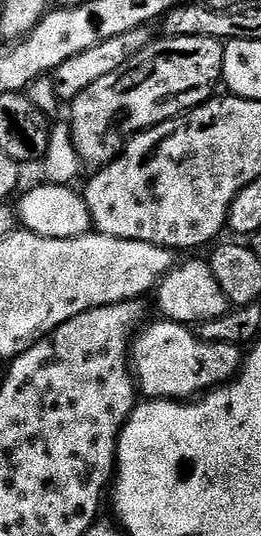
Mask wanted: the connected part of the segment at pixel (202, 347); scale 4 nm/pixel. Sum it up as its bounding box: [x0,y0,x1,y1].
[131,318,243,400]

